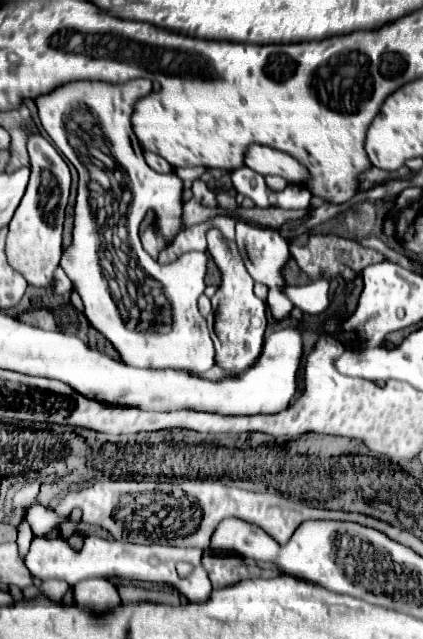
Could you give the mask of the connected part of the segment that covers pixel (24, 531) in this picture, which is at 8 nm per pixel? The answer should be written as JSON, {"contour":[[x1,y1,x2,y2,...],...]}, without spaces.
{"contour":[[22,520,22,522,20,522,20,526,18,526,18,540,16,540,20,556,24,556,24,554,26,554,26,544,30,544,30,540,32,540,30,526,28,526,28,524]]}

